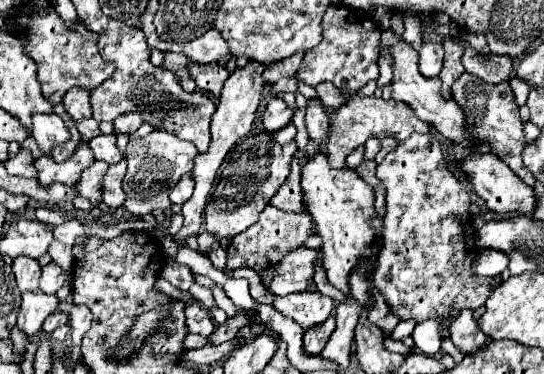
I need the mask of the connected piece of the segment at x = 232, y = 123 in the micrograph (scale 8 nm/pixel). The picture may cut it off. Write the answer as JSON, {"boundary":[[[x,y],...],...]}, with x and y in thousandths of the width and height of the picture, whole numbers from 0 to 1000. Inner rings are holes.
{"boundary":[[[454,168],[447,184],[425,195],[425,206],[417,211],[417,222],[410,233],[410,249],[403,259],[406,275],[399,281],[399,297],[395,297],[392,324],[388,324],[388,388],[384,388],[384,404],[381,409],[366,409],[355,425],[358,447],[351,457],[351,473],[358,484],[358,511],[355,511],[351,532],[336,543],[333,575],[336,575],[340,591],[336,591],[336,607],[329,612],[329,623],[318,628],[318,639],[329,655],[340,655],[340,639],[347,628],[362,628],[366,623],[366,612],[369,612],[369,575],[373,575],[373,559],[377,559],[377,543],[381,543],[384,505],[392,500],[399,452],[406,447],[406,436],[410,436],[414,414],[421,409],[421,398],[461,350],[465,318],[469,318],[469,297],[476,286],[476,265],[480,265],[483,233],[487,233],[487,217],[483,217],[482,206],[485,187],[487,174],[480,168]]]}

